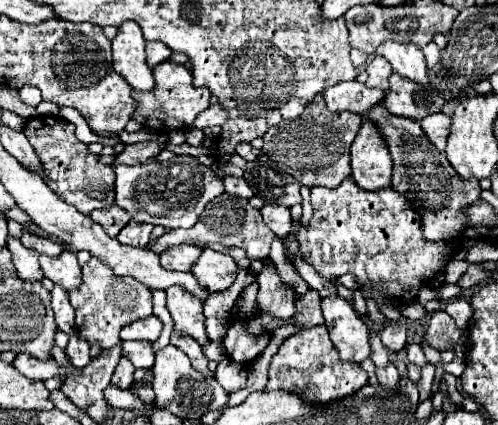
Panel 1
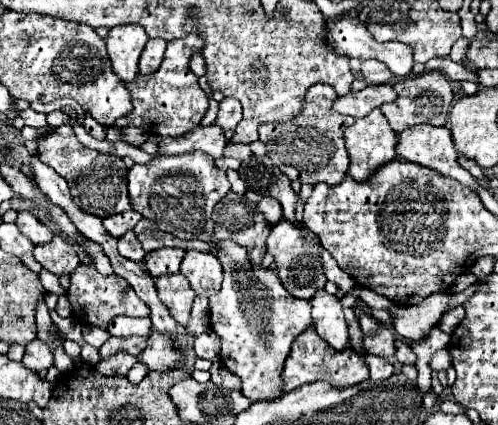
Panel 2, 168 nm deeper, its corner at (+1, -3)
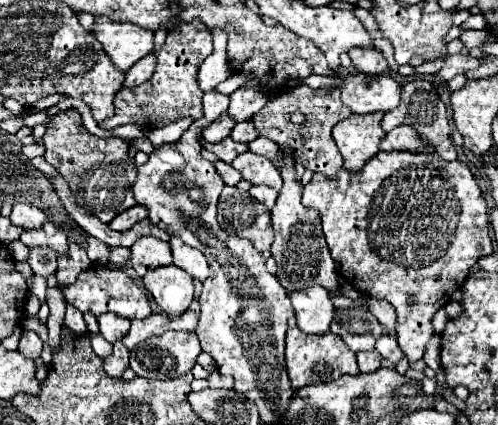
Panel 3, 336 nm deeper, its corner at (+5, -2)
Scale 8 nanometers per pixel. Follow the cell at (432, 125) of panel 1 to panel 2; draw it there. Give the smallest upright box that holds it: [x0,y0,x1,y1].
[396,125,482,195]

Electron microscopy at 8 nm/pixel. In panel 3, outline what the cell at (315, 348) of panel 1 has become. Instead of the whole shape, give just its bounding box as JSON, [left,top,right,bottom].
[286,320,360,390]

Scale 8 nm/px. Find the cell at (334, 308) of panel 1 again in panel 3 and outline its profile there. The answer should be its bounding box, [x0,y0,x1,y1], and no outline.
[290,286,334,334]

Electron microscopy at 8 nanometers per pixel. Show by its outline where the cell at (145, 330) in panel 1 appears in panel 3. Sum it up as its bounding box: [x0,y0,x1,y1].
[98,314,130,344]

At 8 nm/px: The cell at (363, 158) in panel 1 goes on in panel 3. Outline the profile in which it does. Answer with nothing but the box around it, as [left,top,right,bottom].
[332,112,386,172]

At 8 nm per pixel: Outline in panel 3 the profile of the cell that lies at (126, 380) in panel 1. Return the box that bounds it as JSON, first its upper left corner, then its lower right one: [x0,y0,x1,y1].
[104,342,128,378]

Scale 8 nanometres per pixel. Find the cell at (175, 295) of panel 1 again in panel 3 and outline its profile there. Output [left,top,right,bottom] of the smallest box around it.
[142,264,194,318]

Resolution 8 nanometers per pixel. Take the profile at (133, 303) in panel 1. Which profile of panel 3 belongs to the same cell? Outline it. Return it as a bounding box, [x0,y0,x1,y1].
[62,266,152,320]

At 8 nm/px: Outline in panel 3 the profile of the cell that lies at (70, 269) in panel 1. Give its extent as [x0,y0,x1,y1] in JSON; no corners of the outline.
[20,220,68,256]

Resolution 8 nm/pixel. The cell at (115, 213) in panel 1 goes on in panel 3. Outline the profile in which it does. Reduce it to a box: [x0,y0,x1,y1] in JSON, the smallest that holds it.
[108,206,146,232]

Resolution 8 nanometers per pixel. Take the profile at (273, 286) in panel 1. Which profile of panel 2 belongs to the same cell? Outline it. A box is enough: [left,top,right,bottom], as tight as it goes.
[268,217,326,299]

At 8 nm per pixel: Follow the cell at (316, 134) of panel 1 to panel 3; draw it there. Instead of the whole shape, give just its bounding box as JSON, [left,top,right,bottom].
[252,84,352,178]

